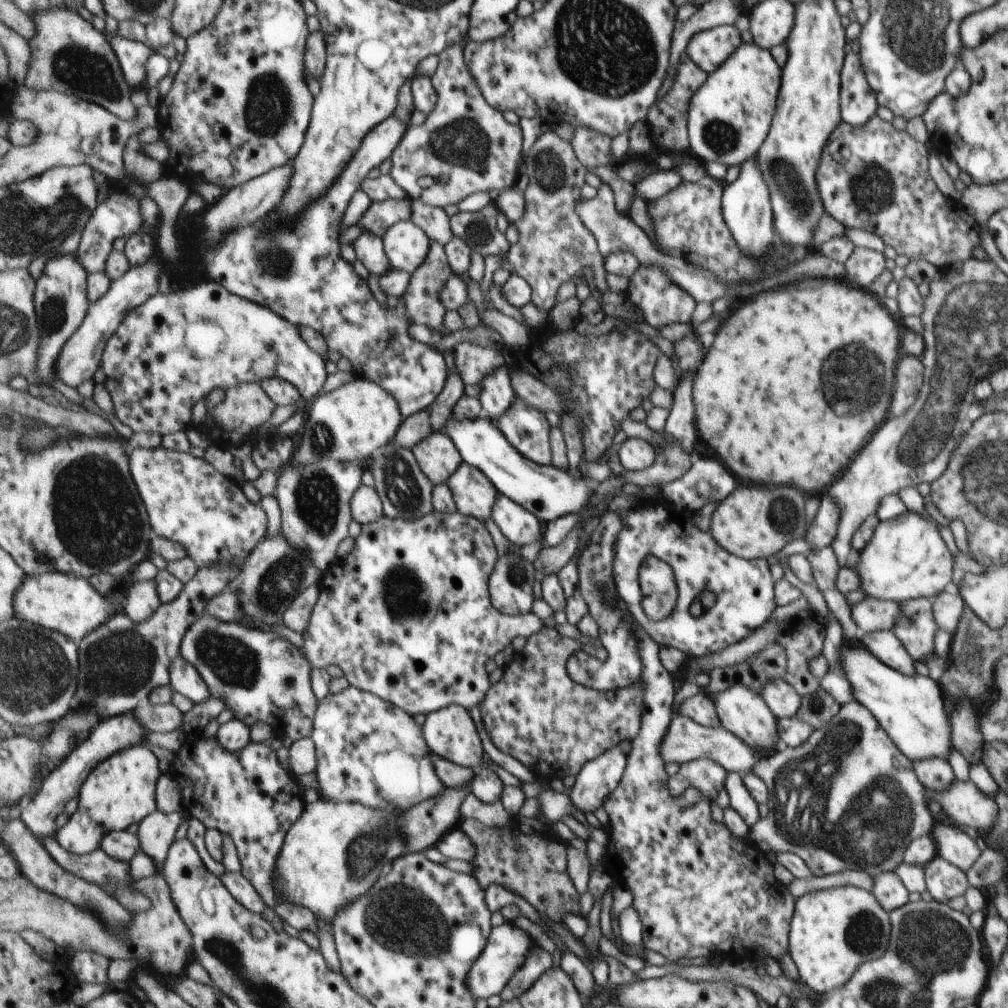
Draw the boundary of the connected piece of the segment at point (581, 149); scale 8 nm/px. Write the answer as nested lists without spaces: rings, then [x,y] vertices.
[[[579,126],[571,143],[576,156],[583,162],[585,168],[590,170],[599,166],[612,166],[614,161],[609,156],[611,138],[607,134],[601,134],[587,126]]]

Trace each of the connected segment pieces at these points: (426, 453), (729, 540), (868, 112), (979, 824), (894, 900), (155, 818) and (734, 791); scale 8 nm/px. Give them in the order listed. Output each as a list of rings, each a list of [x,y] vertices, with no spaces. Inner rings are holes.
[[[437,430],[423,438],[412,452],[433,485],[448,484],[455,470],[464,464],[455,442],[443,431]]]
[[[781,486],[781,488],[737,488],[723,498],[713,514],[709,532],[715,543],[730,554],[743,559],[769,558],[779,552],[786,543],[803,539],[803,504],[805,498],[799,490]]]
[[[847,52],[842,67],[842,90],[839,92],[839,110],[842,120],[850,126],[864,126],[875,116],[873,88],[869,88],[866,78],[863,78],[865,69],[858,58],[858,54]]]
[[[954,778],[949,788],[941,792],[931,792],[924,787],[927,798],[935,800],[941,811],[956,827],[971,827],[977,833],[987,835],[987,830],[997,818],[997,806],[991,797],[985,796],[976,788],[971,780],[965,782]]]
[[[893,871],[881,872],[873,878],[873,888],[870,893],[888,913],[908,902],[908,891],[903,887],[902,880]]]
[[[157,810],[140,823],[137,834],[140,839],[141,851],[157,862],[158,871],[163,871],[169,850],[175,842],[177,830],[181,828],[183,820],[187,817],[191,816],[183,810],[175,813]]]
[[[727,774],[725,792],[729,796],[729,807],[751,828],[758,822],[757,803],[746,789],[739,774]]]

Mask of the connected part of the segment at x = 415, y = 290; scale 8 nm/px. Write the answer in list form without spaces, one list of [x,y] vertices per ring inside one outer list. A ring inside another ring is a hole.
[[[431,240],[431,250],[429,250],[426,262],[423,262],[423,265],[419,266],[419,269],[413,274],[407,292],[399,300],[407,308],[407,318],[411,322],[415,325],[424,324],[425,326],[429,326],[436,332],[441,333],[442,336],[448,333],[447,328],[445,328],[445,312],[448,309],[443,306],[443,302],[441,302],[439,296],[441,296],[441,290],[445,288],[445,284],[447,284],[447,280],[451,276],[454,276],[454,271],[450,266],[446,247],[435,240]]]

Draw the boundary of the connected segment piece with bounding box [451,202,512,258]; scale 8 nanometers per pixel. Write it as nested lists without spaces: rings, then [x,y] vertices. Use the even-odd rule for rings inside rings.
[[[493,202],[477,213],[457,212],[451,216],[453,234],[465,240],[471,248],[477,249],[477,254],[483,258],[499,254],[509,257],[512,246],[505,232],[501,232],[497,226],[497,214],[499,211]]]

